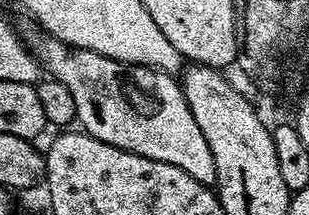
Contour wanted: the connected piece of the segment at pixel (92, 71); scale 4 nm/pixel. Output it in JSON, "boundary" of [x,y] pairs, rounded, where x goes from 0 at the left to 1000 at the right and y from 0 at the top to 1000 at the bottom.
{"boundary":[[[87,84],[78,98],[74,130],[68,112],[74,200],[87,209],[91,242],[113,265],[136,330],[142,316],[152,330],[142,340],[162,367],[197,381],[197,400],[223,414],[243,498],[243,553],[265,609],[417,716],[456,716],[485,744],[547,753],[599,791],[599,809],[638,828],[638,847],[693,860],[702,772],[689,772],[689,698],[676,698],[676,660],[663,660],[663,623],[650,623],[650,586],[638,586],[638,549],[625,549],[612,512],[589,386],[557,340],[511,335],[505,316],[472,316],[453,298],[408,298],[301,233],[243,223],[178,167],[155,167],[110,88]]]}

